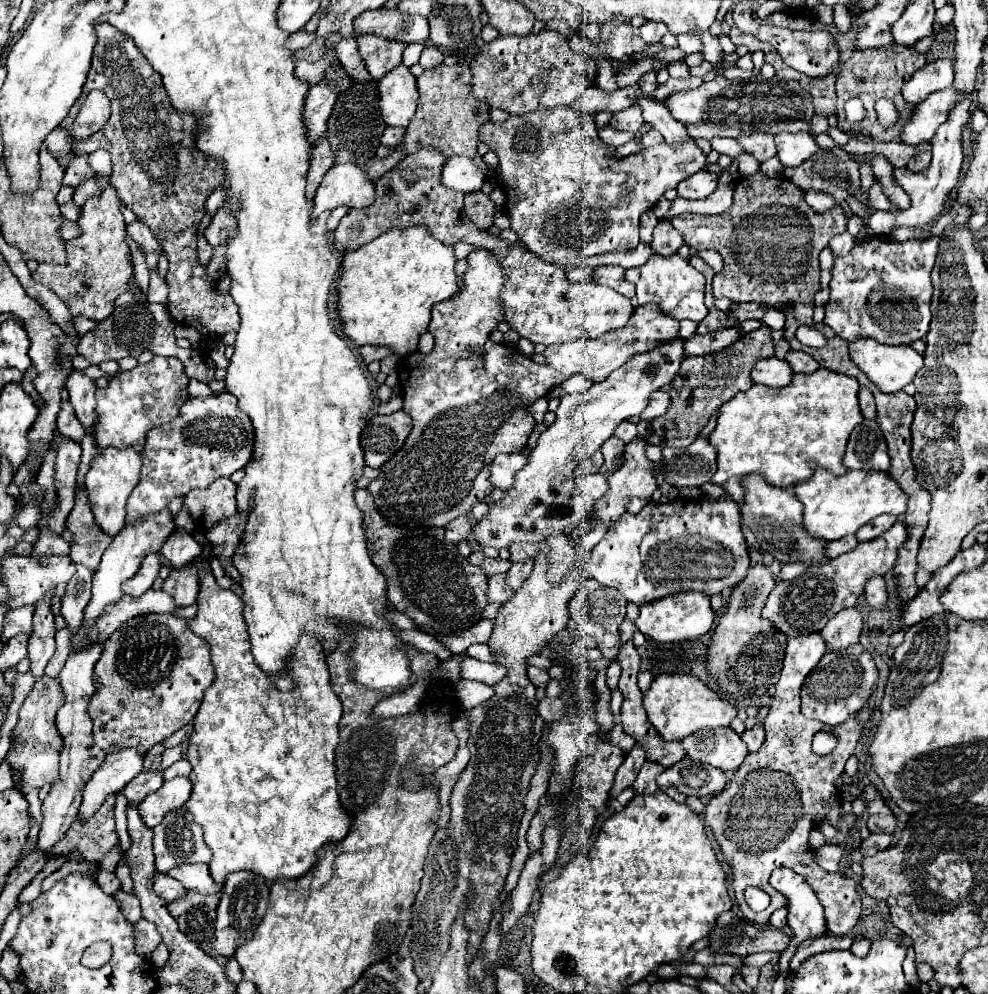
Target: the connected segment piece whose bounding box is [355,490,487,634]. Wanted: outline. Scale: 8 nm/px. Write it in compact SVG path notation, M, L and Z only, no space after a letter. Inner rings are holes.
M357 490L355 492L355 502L363 512L363 530L367 538L367 548L371 562L383 572L387 580L387 600L403 614L413 618L417 626L429 626L439 634L453 634L461 632L475 622L481 620L481 614L487 606L485 592L487 592L487 578L481 568L475 568L465 560L455 544L445 542L443 538L443 528L397 528L389 526L387 520L377 512L373 504L373 496L367 490Z

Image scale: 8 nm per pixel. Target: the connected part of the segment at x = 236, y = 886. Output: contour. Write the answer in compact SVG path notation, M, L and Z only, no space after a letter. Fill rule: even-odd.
M233 872L227 876L221 900L217 906L217 922L215 922L215 940L213 940L213 954L231 958L235 950L245 944L245 940L251 940L257 924L263 920L265 910L269 902L269 884L263 876L257 876L255 872Z

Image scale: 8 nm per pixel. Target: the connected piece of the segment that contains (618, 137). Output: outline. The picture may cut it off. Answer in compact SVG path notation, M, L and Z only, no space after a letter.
M605 126L599 131L599 137L609 146L621 146L632 141L635 135L628 131L615 130L610 126Z

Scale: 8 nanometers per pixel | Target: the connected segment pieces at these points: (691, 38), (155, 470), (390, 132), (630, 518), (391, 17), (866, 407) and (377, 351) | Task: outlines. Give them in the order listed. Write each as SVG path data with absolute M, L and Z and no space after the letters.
M681 34L677 36L679 40L679 48L685 52L685 54L695 54L695 52L703 52L703 42L699 36L695 34Z
M231 392L211 394L207 398L189 398L179 416L153 428L141 452L143 468L139 484L127 500L127 522L161 512L175 496L185 496L193 488L207 488L219 476L231 476L245 468L253 456L253 424L237 406Z
M385 128L385 132L383 132L383 138L381 138L381 142L385 144L385 146L399 146L401 144L401 140L403 140L403 136L405 136L405 128Z
M723 494L721 498L701 496L695 500L675 498L665 504L651 502L639 514L625 512L625 516L609 528L609 534L605 534L605 538L593 548L591 562L585 564L585 572L589 572L591 578L595 578L601 586L617 588L627 602L637 606L681 590L699 590L707 596L721 594L735 588L735 584L745 578L747 570L749 554L741 532L741 512L739 504L733 502L729 494Z
M379 8L373 12L363 12L361 16L357 16L357 20L353 20L353 30L355 38L363 34L375 34L387 40L401 40L403 44L425 44L429 40L427 20L423 16L403 14L397 8Z
M861 388L859 390L859 404L861 404L861 412L867 420L875 420L877 410L875 410L875 400L873 394L869 392L869 388Z
M361 346L361 348L357 348L357 352L365 364L371 364L373 360L383 360L385 356L393 354L389 348L385 350L383 346Z

